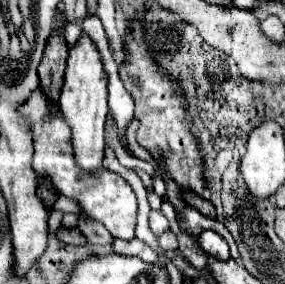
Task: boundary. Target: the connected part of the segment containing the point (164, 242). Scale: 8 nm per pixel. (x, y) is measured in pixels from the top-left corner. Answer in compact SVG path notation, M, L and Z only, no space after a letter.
M167 229L167 231L165 231L161 237L159 237L158 243L161 245L161 247L163 247L163 249L165 249L165 252L178 249L176 235L170 229Z

